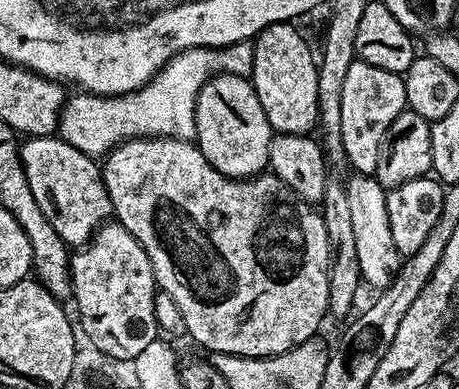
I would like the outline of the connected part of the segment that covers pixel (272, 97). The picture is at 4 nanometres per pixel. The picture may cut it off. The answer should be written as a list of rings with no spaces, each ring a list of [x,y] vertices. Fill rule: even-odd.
[[[280,23],[267,25],[254,38],[253,67],[249,80],[255,86],[257,99],[261,99],[261,107],[265,111],[265,119],[269,119],[275,133],[289,135],[307,135],[319,125],[318,73],[317,57],[311,54],[311,45],[294,29],[294,24]]]

